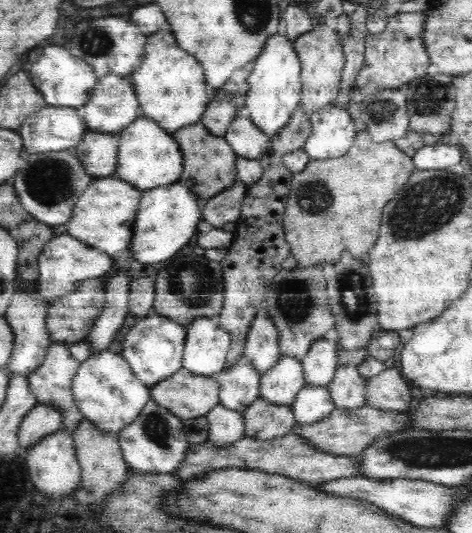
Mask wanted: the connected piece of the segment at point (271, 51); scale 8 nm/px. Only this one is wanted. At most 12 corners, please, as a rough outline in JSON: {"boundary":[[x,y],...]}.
{"boundary":[[285,35],[251,62],[244,104],[271,139],[300,105],[301,62]]}

